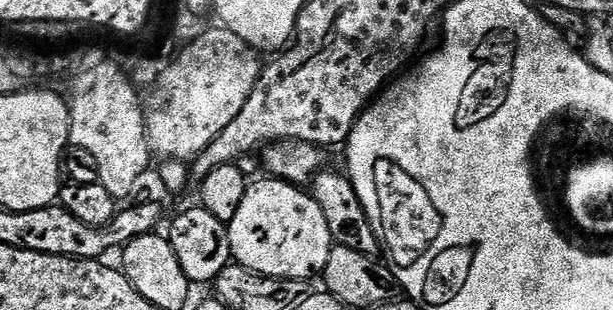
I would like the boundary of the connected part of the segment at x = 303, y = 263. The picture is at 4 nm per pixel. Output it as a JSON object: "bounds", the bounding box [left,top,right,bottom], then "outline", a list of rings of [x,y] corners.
{"bounds":[227,176,335,280],"outline":[[[272,176],[258,177],[246,185],[239,212],[235,212],[235,220],[227,223],[229,253],[236,265],[245,266],[251,272],[272,278],[313,280],[316,274],[318,277],[324,271],[327,256],[331,256],[335,245],[331,228],[327,228],[327,216],[323,216],[323,208],[319,208],[312,193],[305,191],[304,194],[301,190],[304,189],[300,185]]]}

